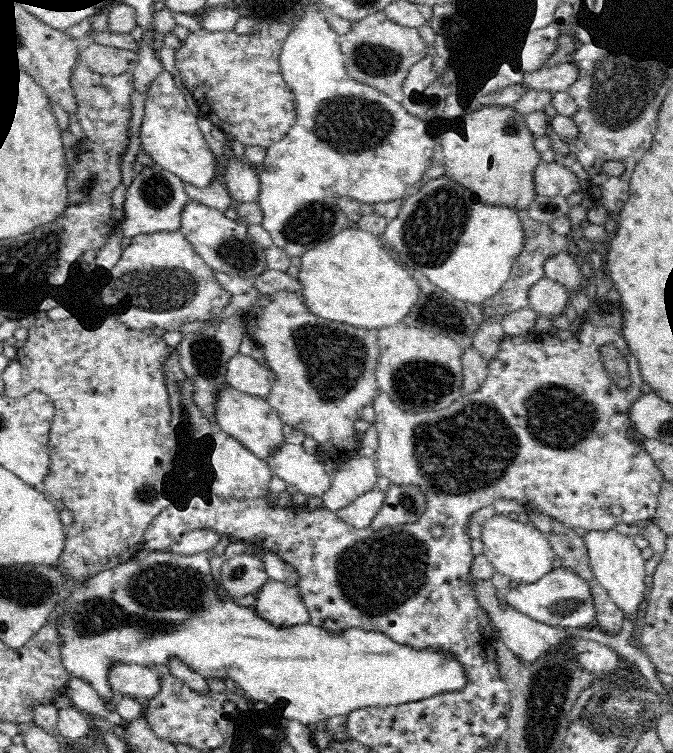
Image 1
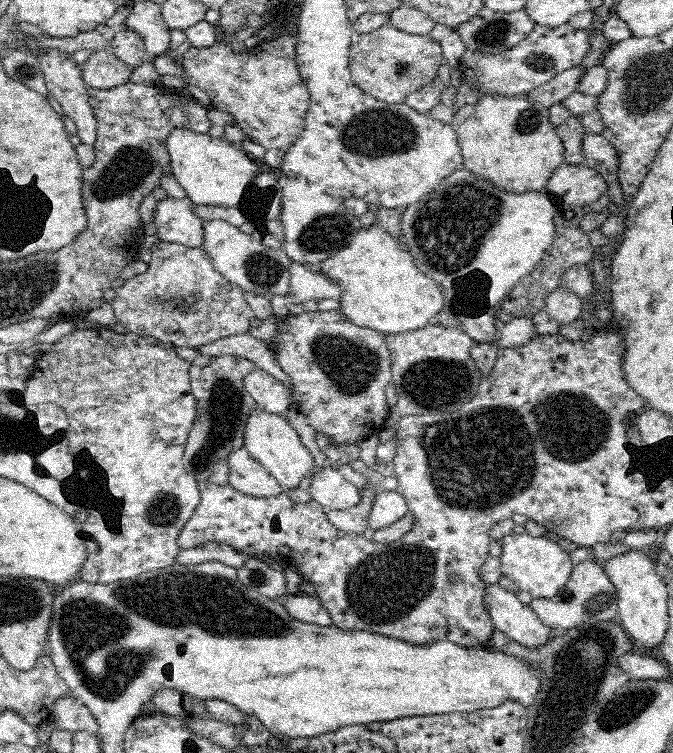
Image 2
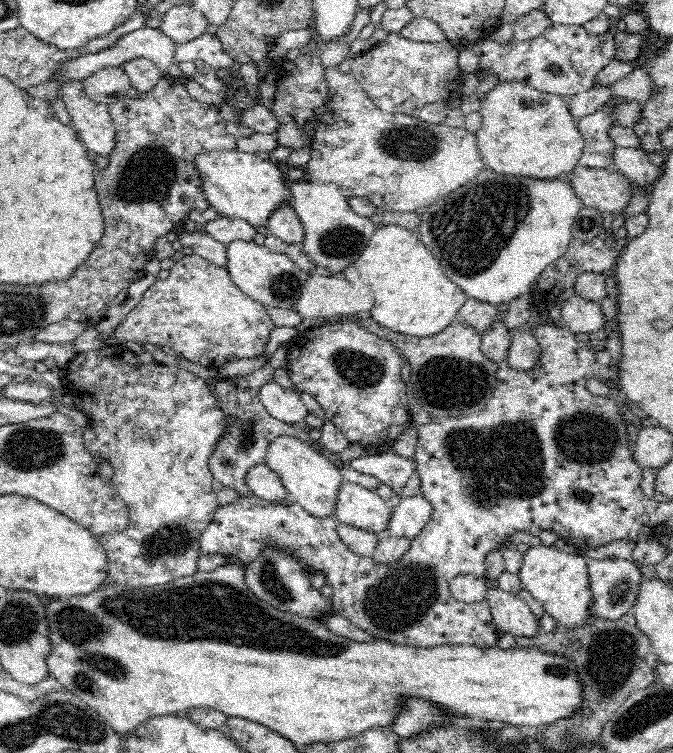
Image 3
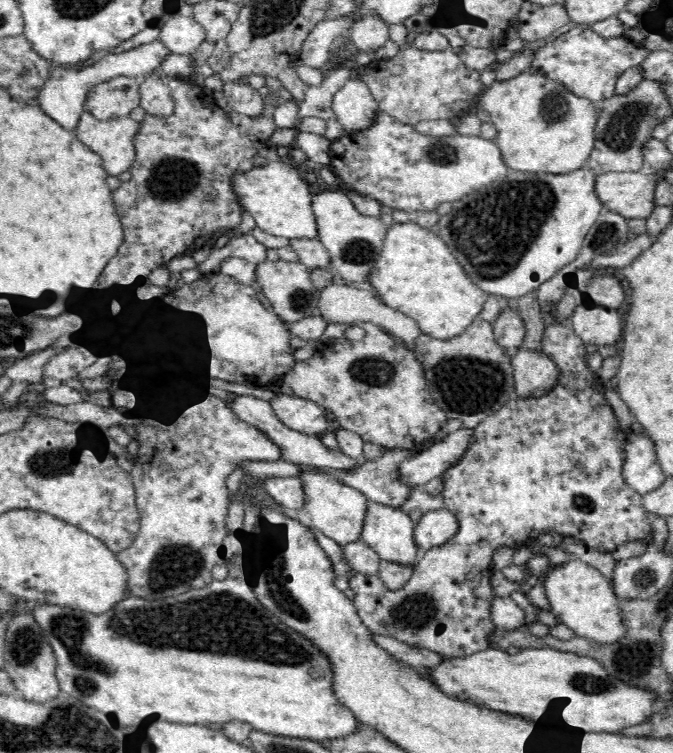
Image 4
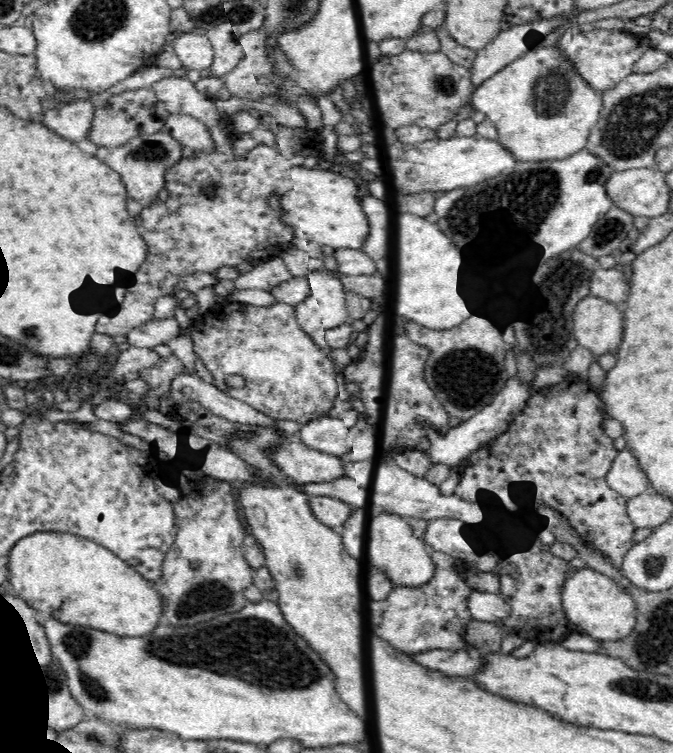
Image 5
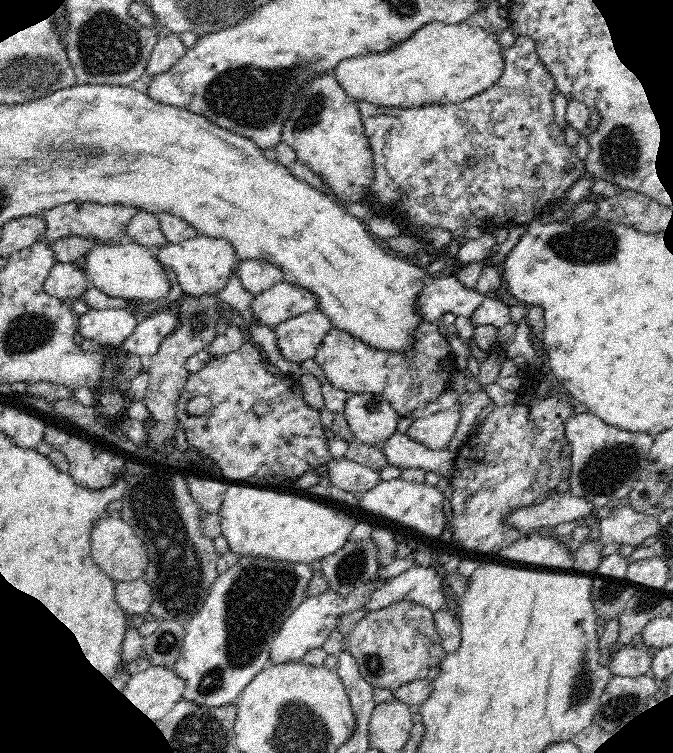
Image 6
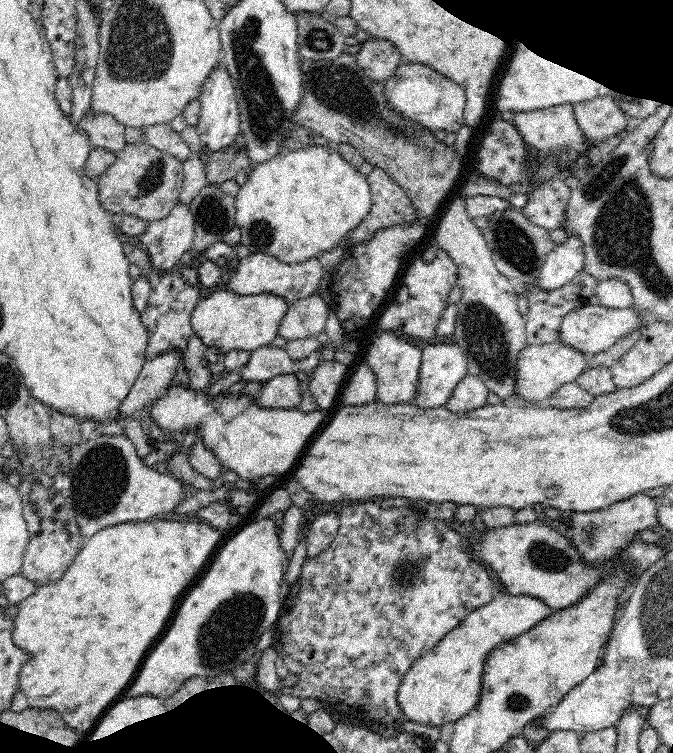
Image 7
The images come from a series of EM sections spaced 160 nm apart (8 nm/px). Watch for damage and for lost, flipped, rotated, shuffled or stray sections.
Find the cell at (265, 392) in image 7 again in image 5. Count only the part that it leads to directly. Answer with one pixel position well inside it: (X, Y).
(269, 275)

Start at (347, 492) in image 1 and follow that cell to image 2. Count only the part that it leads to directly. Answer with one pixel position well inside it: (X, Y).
(353, 519)

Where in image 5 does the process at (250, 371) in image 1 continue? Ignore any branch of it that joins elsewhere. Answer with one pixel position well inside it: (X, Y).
(332, 435)

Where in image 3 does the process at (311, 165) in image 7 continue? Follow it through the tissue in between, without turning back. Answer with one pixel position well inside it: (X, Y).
(412, 297)

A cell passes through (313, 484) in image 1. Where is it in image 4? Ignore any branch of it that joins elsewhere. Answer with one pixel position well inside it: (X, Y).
(389, 531)

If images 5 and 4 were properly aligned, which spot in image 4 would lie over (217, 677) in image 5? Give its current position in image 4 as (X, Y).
(198, 668)

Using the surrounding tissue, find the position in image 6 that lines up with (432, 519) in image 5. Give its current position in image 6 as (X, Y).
(155, 325)

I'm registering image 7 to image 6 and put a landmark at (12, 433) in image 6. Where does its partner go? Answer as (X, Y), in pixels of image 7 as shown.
(534, 105)

